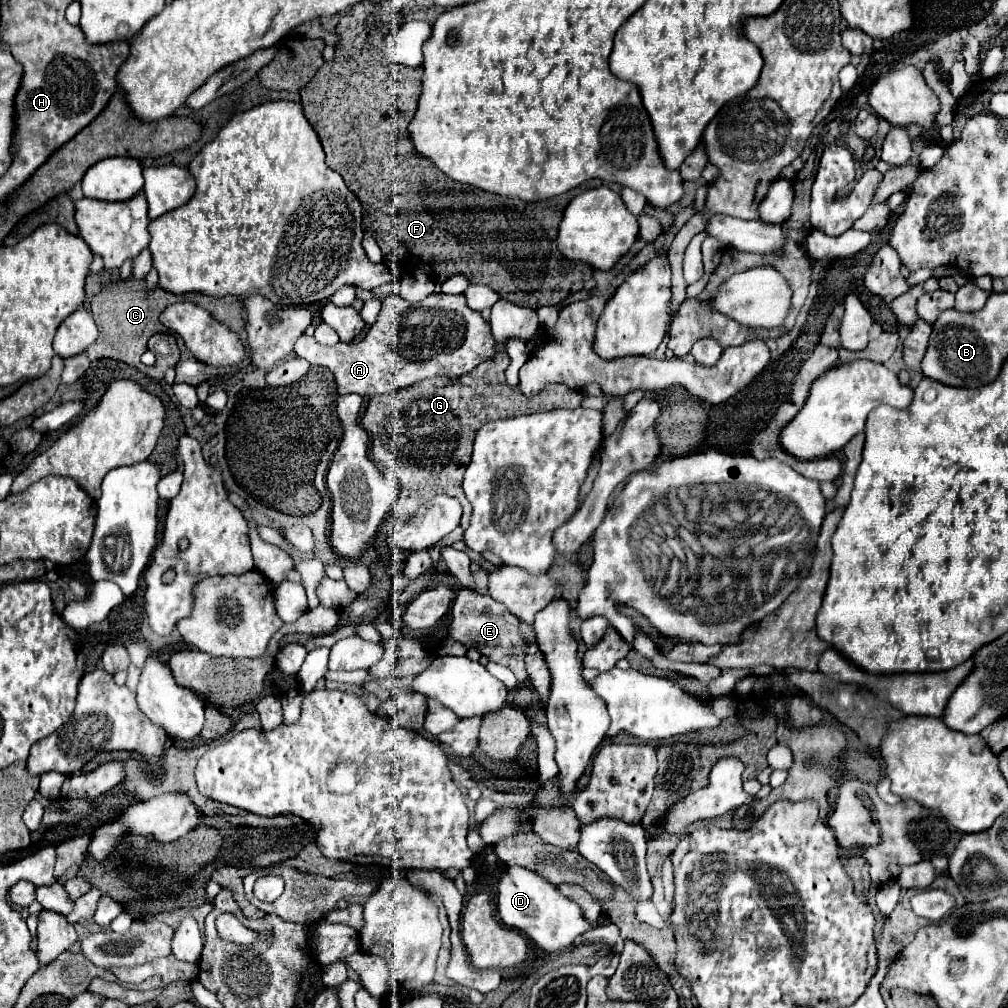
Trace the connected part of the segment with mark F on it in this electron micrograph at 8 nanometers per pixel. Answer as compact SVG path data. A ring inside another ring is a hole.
M363 1L359 5L353 5L337 23L337 35L339 35L339 41L337 41L337 47L335 47L335 57L331 63L323 65L317 75L311 79L311 83L301 91L301 105L303 105L303 111L305 111L305 117L309 119L311 127L317 131L319 139L321 139L321 145L327 153L327 165L337 171L345 185L357 195L357 199L361 201L363 205L363 229L365 231L371 231L377 245L381 247L383 255L385 255L385 265L389 267L389 271L393 273L393 277L405 277L409 275L409 271L425 271L435 283L445 283L449 277L453 275L463 275L467 277L469 281L473 283L485 283L489 287L493 287L497 293L501 293L501 299L505 301L511 301L515 305L521 305L521 307L529 307L529 309L537 309L541 305L559 305L563 299L569 297L569 289L575 281L585 281L589 273L589 279L593 277L593 269L585 263L573 263L569 259L565 259L559 249L557 249L557 231L559 231L559 223L561 223L561 217L563 217L563 211L565 207L569 205L569 201L573 197L577 197L579 193L591 189L591 187L599 187L601 181L587 181L583 183L581 187L575 187L571 191L567 191L565 195L559 195L555 199L549 199L549 201L543 201L543 203L525 203L525 201L519 201L519 199L507 199L507 197L499 197L499 195L491 195L491 193L485 193L477 187L471 187L471 185L465 185L465 183L457 183L453 179L447 179L441 171L437 171L431 161L427 161L425 157L417 155L417 151L413 149L413 143L411 143L411 137L407 133L407 125L409 121L413 119L413 113L417 109L417 97L421 93L421 79L419 75L423 73L421 67L403 67L403 65L389 65L389 57L387 55L381 55L383 49L385 49L385 39L389 33L385 33L385 27L383 23L379 21L377 17L377 11L381 7L381 1Z

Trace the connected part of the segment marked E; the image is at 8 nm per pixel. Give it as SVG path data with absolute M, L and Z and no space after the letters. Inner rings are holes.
M459 591L451 609L451 617L453 621L449 635L453 641L465 645L467 649L477 649L491 661L509 667L517 675L519 683L525 683L529 679L525 671L525 645L519 633L519 619L513 617L513 613L509 613L503 603L493 601L489 595Z

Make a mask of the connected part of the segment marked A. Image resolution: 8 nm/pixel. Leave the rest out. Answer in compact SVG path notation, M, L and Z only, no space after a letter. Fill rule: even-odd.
M431 293L417 305L407 303L399 295L387 295L377 323L371 325L361 343L325 347L313 337L301 335L295 343L295 353L311 365L329 369L339 395L357 393L373 397L391 395L433 377L459 379L479 363L489 361L497 351L489 321L485 321L479 311L469 309L461 295Z

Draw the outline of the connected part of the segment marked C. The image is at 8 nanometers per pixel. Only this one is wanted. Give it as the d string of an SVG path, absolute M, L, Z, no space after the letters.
M137 279L117 281L109 285L91 301L91 313L99 327L99 337L87 349L87 353L91 355L91 359L121 359L123 363L129 363L131 367L147 375L147 367L141 363L141 355L147 351L147 341L151 333L167 331L159 323L159 313L175 301L179 301L179 297L163 291L161 287L157 287L153 293L147 293L145 281L137 281Z

